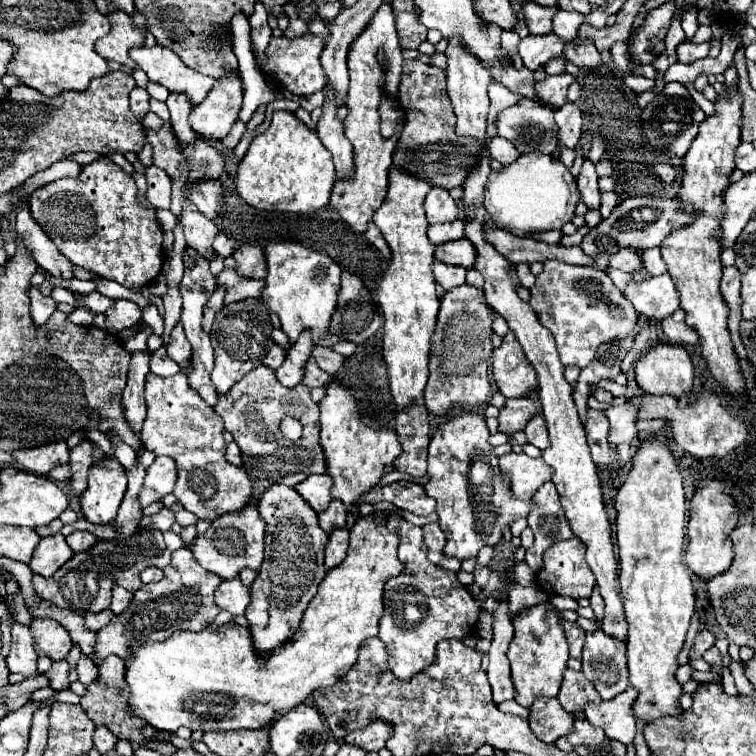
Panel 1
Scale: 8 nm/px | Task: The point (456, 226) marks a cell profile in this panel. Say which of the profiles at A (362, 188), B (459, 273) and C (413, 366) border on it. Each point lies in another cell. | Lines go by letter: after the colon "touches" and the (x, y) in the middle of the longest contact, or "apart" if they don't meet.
A: apart
B: apart
C: touches (427, 236)

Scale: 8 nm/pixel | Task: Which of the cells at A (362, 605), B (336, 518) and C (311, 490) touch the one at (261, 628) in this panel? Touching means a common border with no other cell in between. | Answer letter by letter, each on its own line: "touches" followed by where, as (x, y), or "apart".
A: touches (294, 634)
B: touches (320, 526)
C: touches (305, 501)

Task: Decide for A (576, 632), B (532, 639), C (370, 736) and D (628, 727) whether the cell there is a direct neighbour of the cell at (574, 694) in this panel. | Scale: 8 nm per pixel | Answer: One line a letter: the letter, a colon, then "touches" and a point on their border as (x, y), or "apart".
A: touches (573, 669)
B: touches (561, 682)
C: apart
D: touches (591, 702)

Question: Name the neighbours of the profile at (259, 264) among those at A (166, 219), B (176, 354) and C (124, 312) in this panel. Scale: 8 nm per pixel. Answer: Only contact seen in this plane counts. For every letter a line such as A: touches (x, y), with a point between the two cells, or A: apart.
A: apart
B: apart
C: apart

